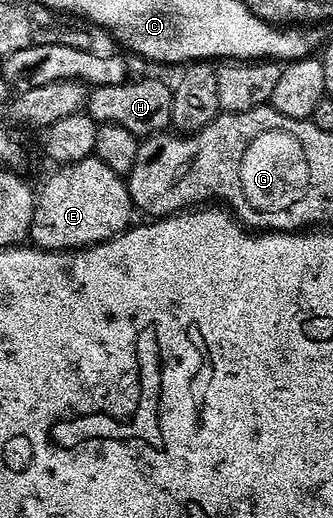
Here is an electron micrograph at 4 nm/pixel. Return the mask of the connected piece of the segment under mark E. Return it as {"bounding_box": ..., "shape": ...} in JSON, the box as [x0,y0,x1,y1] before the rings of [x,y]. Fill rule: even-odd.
{"bounding_box":[30,155,134,251],"shape":[[[93,155],[78,163],[61,165],[55,171],[57,173],[38,189],[36,210],[34,211],[30,234],[31,244],[35,248],[55,249],[57,251],[88,248],[90,251],[94,251],[94,245],[117,237],[133,224],[134,206],[128,194],[127,180],[112,171],[98,156]]]}

